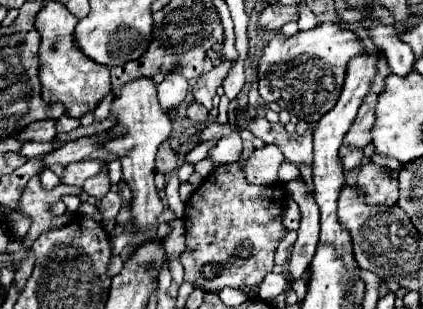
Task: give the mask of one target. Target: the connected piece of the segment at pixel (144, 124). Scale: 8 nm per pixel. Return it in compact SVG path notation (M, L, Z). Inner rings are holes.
M136 80L132 84L126 84L120 92L120 96L114 98L110 112L116 116L116 130L124 130L126 134L122 138L110 140L104 144L112 154L118 156L122 164L122 174L126 184L130 186L134 200L132 200L132 228L142 232L142 228L152 226L158 216L162 214L162 200L158 198L158 190L154 186L154 156L158 146L168 140L172 132L172 122L166 112L160 112L160 104L156 98L156 84L152 80Z

